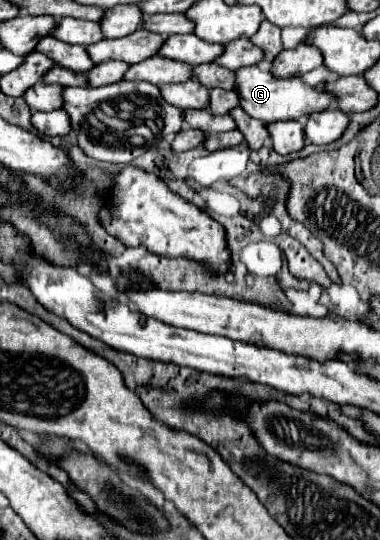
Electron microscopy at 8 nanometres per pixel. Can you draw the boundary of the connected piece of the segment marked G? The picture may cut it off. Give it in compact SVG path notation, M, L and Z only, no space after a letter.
M257 65L255 67L239 67L239 71L235 71L235 91L239 93L239 105L251 117L255 117L263 123L271 123L271 121L279 121L279 119L283 119L283 121L299 119L299 117L307 117L311 113L335 107L333 95L319 91L317 87L309 87L309 85L301 83L299 77L275 79L269 71L261 71Z

